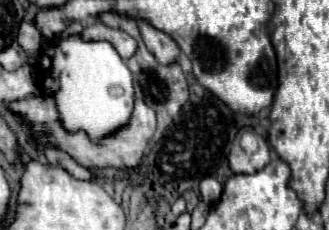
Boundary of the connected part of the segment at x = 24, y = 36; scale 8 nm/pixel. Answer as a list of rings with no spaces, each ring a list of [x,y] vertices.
[[[22,22],[20,24],[20,30],[18,30],[18,44],[22,46],[22,50],[32,56],[32,54],[38,54],[40,52],[40,32],[36,32],[36,26],[32,22]]]

